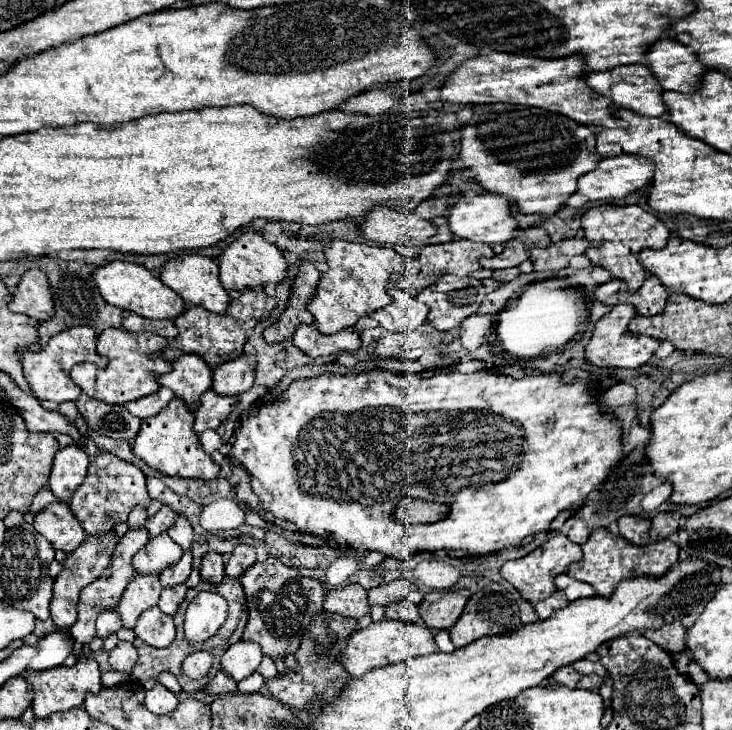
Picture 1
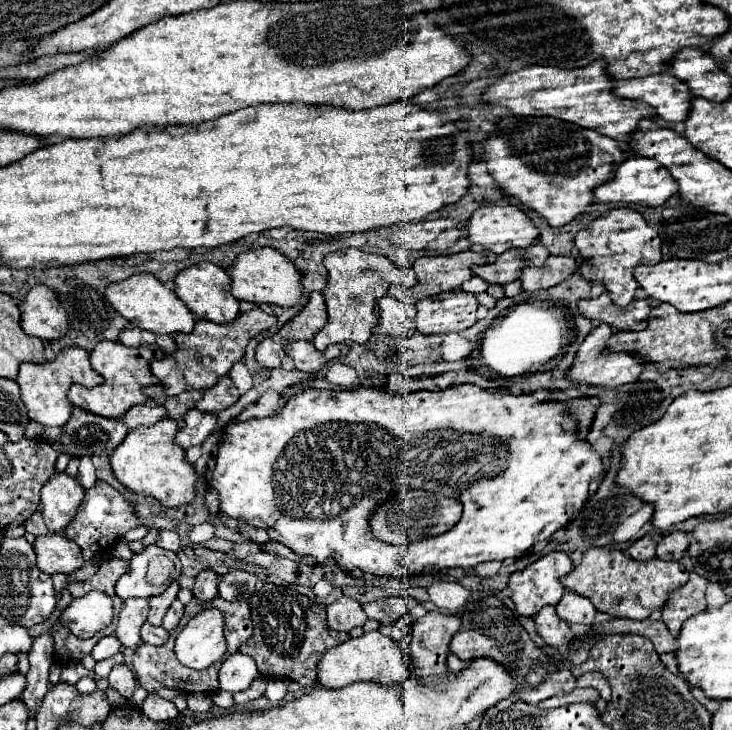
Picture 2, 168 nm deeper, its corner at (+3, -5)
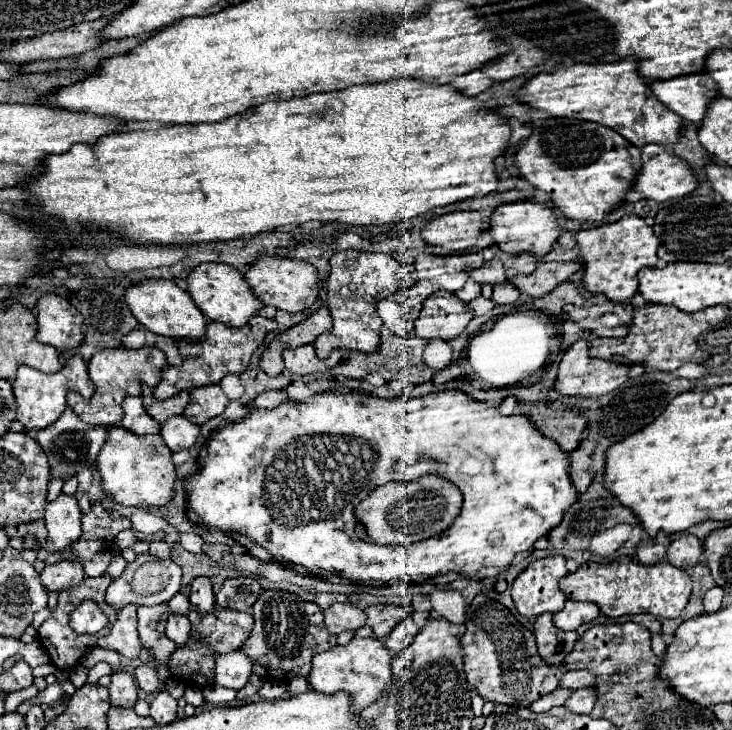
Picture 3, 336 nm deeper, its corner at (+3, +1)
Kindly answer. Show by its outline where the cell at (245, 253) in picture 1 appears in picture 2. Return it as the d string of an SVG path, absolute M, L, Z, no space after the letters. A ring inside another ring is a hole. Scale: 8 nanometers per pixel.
M256 248L242 252L234 266L230 268L232 276L232 296L252 304L274 304L274 306L294 306L302 298L302 272L278 250L274 248Z

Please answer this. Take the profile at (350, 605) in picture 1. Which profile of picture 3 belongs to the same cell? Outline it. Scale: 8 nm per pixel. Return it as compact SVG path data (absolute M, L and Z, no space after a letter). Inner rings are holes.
M334 602L328 610L324 610L326 628L332 634L340 634L344 630L356 630L366 624L366 612L356 608L354 604Z

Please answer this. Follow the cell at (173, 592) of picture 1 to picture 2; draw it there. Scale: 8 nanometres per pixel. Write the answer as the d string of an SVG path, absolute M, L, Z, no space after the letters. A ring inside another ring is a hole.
M176 600L176 602L170 606L170 610L166 612L162 626L164 626L168 632L170 632L170 630L174 630L174 628L180 624L180 618L182 618L182 614L184 614L184 604Z

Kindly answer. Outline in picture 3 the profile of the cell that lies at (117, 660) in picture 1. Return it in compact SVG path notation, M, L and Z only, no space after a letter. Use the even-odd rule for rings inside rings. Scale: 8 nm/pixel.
M118 670L110 678L112 678L112 682L110 682L110 704L132 708L134 702L138 700L138 696L136 696L138 686L134 682L134 676L126 670Z

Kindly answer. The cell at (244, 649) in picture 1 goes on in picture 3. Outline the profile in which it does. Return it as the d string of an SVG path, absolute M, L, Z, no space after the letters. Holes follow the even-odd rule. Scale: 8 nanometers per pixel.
M240 650L222 654L216 658L214 674L216 674L216 678L214 678L216 684L220 684L224 688L240 690L252 674L252 660Z

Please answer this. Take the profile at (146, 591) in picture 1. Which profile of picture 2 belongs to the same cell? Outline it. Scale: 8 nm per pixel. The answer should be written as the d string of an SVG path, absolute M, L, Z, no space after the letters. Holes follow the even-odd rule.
M130 598L124 602L116 626L116 638L124 648L136 648L140 644L140 628L146 622L146 616L148 616L146 598Z

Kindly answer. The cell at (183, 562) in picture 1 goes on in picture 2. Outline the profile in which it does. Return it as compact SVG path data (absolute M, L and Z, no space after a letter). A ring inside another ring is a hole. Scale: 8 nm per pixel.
M174 582L174 584L170 584L170 586L166 588L164 594L154 596L154 598L148 600L148 602L150 602L150 614L148 614L146 620L148 620L150 624L162 624L162 618L164 618L166 610L170 608L170 604L176 600L178 590L180 590L180 586L178 586L178 582Z

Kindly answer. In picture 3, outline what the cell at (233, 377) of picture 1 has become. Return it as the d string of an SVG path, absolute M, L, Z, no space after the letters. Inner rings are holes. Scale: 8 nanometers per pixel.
M220 384L192 388L190 402L184 410L184 416L192 418L192 422L196 422L196 424L204 424L206 420L222 414L226 404L228 404L228 398L222 392Z

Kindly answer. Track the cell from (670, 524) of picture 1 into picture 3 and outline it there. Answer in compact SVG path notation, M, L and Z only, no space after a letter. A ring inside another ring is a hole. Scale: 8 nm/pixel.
M686 532L680 538L672 540L672 544L668 546L666 558L668 558L668 562L672 566L688 568L688 566L694 566L694 564L698 564L702 560L702 552L704 552L702 542L696 536Z

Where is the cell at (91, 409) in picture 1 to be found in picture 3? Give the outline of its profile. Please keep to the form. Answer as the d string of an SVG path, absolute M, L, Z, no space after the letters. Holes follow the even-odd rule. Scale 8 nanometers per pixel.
M70 406L62 412L62 416L54 424L38 430L38 434L36 434L36 440L40 442L40 446L48 454L50 468L56 470L56 472L52 472L52 478L58 478L58 476L60 478L70 478L70 476L82 472L84 468L88 468L90 464L94 464L100 448L106 442L106 438L108 438L108 426L94 426L94 424L82 422L72 412Z

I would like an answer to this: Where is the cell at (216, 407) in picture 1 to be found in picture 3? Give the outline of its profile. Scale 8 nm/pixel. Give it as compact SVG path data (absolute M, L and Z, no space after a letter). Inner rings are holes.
M180 414L176 418L170 418L168 422L162 422L160 434L162 434L166 446L172 452L178 452L178 450L194 446L196 438L200 436L200 426L192 420L188 420L184 414Z

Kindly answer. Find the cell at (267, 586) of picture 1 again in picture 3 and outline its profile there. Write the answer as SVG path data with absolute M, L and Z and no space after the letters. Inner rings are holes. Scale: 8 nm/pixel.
M264 590L260 598L254 604L254 630L250 638L240 648L252 662L254 662L254 674L266 678L266 680L292 680L294 676L308 676L312 666L312 656L318 652L324 652L332 646L336 646L336 636L330 634L324 626L324 616L318 604L304 602L298 594L286 592L286 590Z

